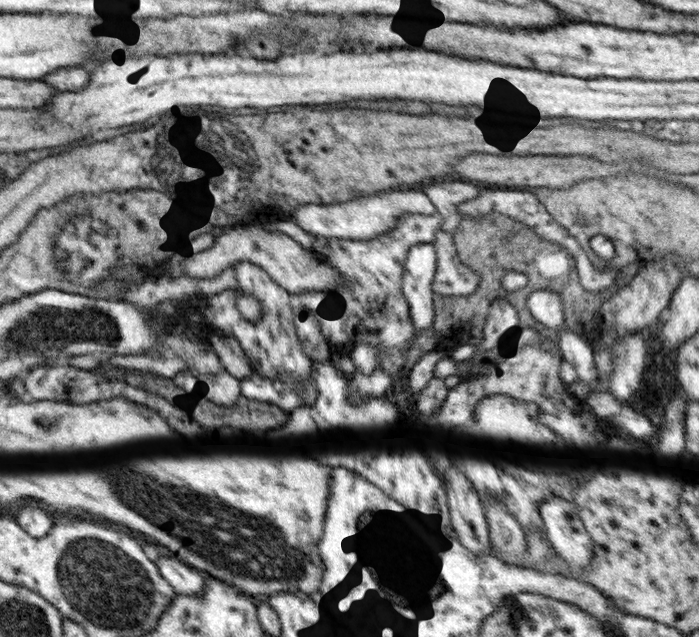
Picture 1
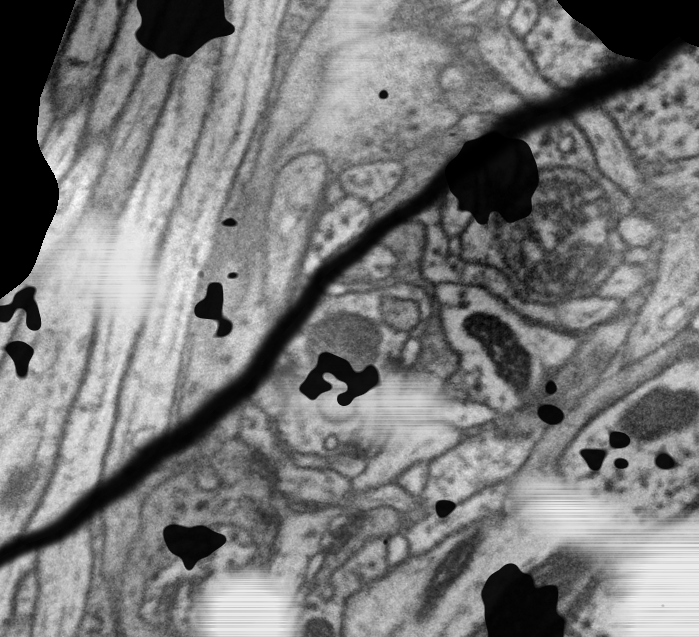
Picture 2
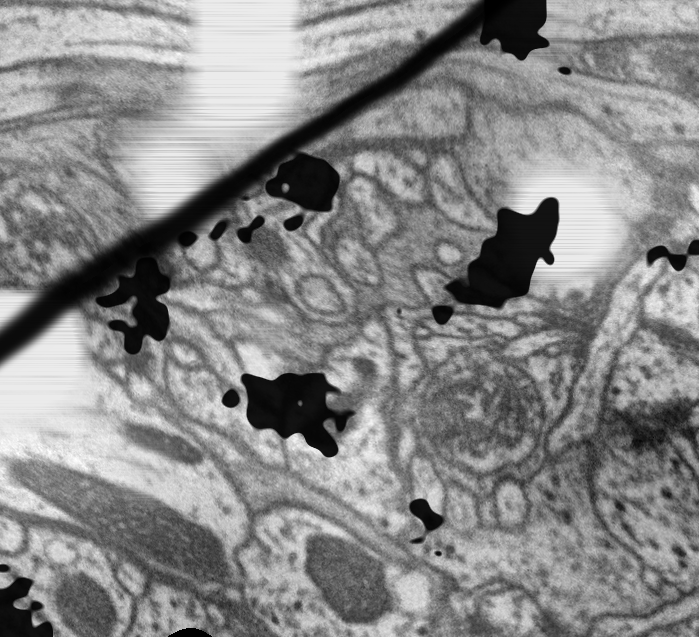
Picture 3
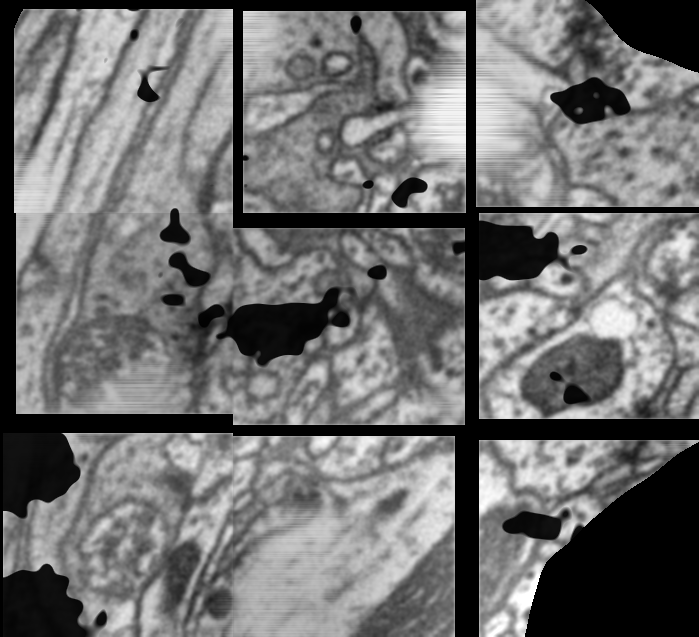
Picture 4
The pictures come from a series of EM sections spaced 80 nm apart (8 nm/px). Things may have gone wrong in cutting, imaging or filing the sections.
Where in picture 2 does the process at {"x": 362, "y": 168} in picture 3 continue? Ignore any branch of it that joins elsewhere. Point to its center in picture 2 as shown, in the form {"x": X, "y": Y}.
{"x": 349, "y": 219}

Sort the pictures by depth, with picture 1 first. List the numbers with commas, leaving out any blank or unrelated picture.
1, 4, 3, 2

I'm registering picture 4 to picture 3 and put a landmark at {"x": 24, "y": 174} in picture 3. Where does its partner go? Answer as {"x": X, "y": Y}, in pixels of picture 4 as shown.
{"x": 76, "y": 525}

